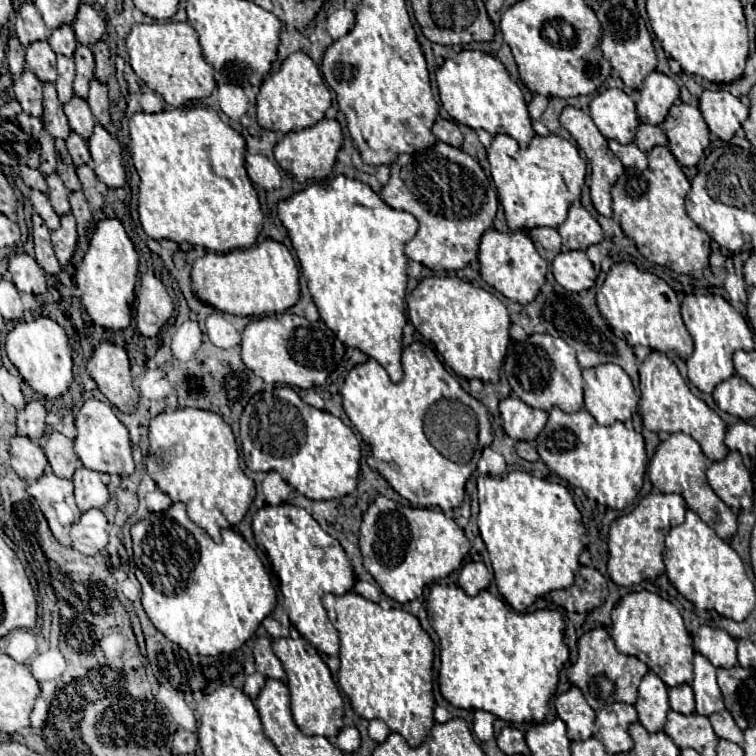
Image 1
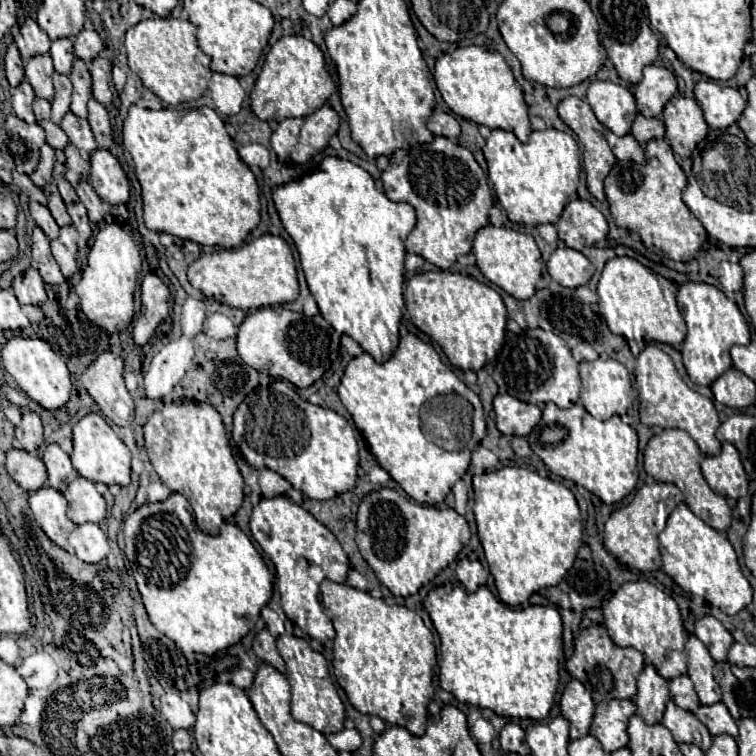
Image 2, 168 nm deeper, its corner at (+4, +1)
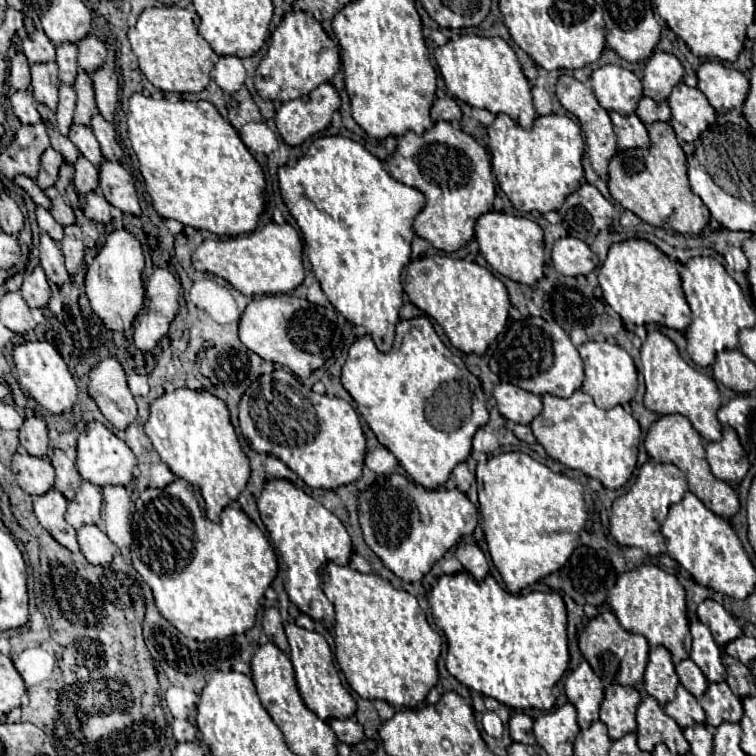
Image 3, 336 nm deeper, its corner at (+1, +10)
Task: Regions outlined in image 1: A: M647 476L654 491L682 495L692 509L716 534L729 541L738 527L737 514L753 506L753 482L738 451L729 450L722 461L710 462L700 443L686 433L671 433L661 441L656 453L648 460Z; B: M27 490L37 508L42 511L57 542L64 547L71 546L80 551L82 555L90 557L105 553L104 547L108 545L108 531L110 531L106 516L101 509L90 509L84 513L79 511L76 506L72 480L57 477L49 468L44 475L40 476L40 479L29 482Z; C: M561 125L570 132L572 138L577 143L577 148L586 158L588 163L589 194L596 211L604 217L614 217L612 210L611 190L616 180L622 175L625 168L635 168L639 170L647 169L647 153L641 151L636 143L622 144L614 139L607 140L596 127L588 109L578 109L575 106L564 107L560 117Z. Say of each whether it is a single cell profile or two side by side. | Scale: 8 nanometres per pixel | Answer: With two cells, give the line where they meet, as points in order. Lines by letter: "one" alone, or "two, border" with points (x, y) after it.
A: two, border (711, 462), (705, 470), (706, 480), (711, 489), (736, 514)
B: two, border (81, 513), (69, 527), (68, 534), (71, 545)
C: two, border (608, 140), (608, 147), (618, 157), (624, 168)

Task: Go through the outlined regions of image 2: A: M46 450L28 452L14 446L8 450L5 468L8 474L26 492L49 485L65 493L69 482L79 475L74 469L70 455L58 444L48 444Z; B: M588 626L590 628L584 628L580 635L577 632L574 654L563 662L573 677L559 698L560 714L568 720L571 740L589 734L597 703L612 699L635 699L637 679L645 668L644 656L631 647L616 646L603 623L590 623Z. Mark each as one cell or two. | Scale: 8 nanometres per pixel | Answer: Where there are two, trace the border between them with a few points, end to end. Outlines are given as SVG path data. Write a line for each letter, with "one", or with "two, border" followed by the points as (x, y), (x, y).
A: two, border (41, 454), (40, 458), (47, 473), (47, 484)
B: two, border (573, 678), (575, 677), (584, 686), (596, 703)

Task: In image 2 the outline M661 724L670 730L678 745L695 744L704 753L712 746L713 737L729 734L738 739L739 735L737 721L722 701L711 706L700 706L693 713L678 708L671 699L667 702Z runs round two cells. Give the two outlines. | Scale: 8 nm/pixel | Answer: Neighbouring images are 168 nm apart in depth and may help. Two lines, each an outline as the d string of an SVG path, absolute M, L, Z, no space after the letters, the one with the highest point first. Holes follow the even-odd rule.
M672 699L667 702L661 724L670 730L678 745L695 744L704 753L712 746L713 736L708 728L695 713L678 708Z
M722 701L711 706L700 706L695 715L708 728L713 737L719 734L729 734L734 739L738 739L737 721L728 713L728 708Z

